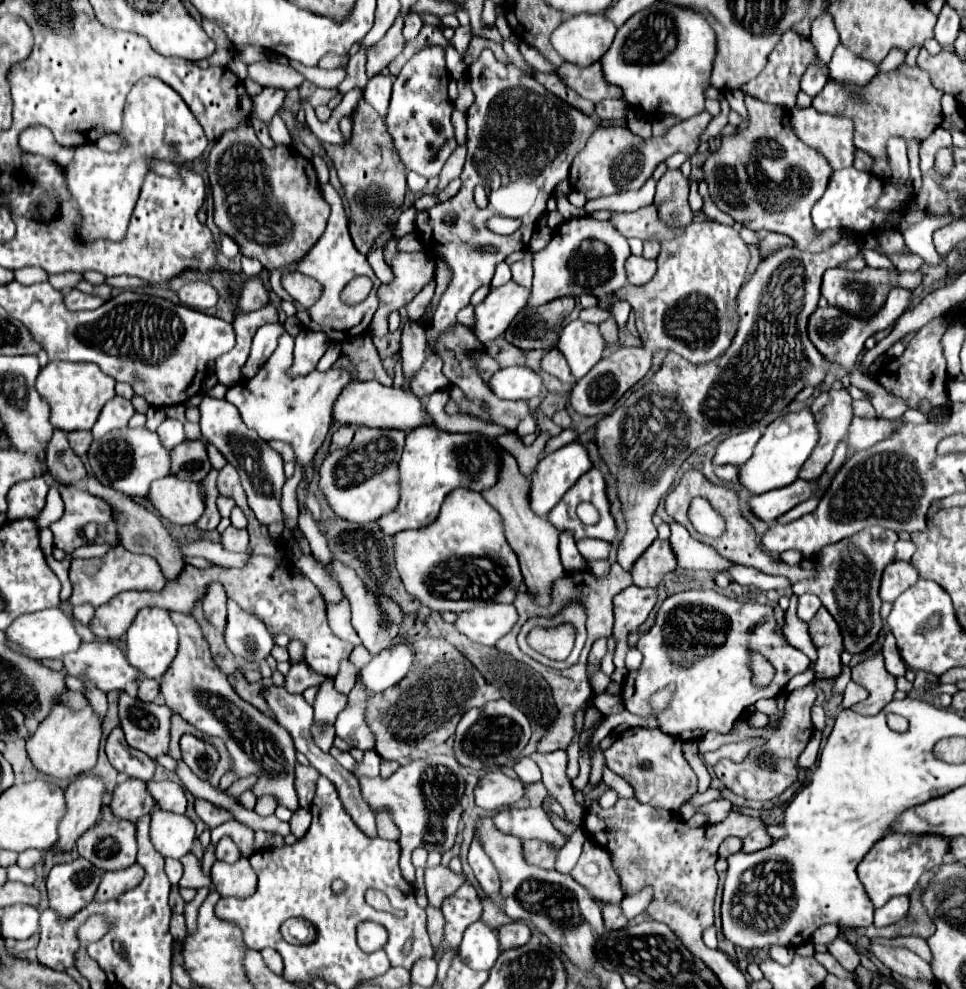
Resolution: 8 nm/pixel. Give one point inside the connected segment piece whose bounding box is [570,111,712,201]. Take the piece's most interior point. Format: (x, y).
(615, 159)

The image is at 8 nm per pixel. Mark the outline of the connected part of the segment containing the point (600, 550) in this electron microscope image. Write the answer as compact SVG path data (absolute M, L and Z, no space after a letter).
M580 539L578 551L586 561L596 561L596 559L608 559L610 553L610 543L602 539Z

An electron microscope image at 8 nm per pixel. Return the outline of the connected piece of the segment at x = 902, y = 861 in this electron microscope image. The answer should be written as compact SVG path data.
M890 833L890 835L882 837L880 841L876 841L876 845L872 845L870 853L864 855L864 859L860 861L856 873L862 881L874 909L878 909L894 895L910 895L910 891L914 889L918 879L926 871L936 869L942 863L946 853L948 853L948 841L944 837Z

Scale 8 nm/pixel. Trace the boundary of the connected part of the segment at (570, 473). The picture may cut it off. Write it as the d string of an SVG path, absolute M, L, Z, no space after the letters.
M572 441L572 443L564 445L564 447L560 447L558 451L542 457L542 461L538 461L536 469L530 475L532 485L530 485L528 499L530 499L532 511L536 515L540 515L540 517L546 517L548 511L562 499L562 495L590 469L592 469L592 463L588 459L588 453L586 453L586 449L578 441Z

